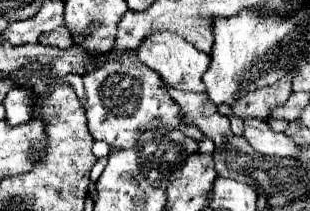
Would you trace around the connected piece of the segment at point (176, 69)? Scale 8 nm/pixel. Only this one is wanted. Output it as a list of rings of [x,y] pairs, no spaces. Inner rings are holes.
[[[173,32],[151,34],[141,40],[135,54],[143,64],[147,64],[151,70],[155,70],[163,80],[167,80],[169,84],[175,84],[175,88],[183,88],[189,92],[205,92],[201,76],[205,74],[205,70],[209,66],[209,56],[199,52],[195,46],[191,46],[187,40],[183,40],[179,34],[173,34]]]

